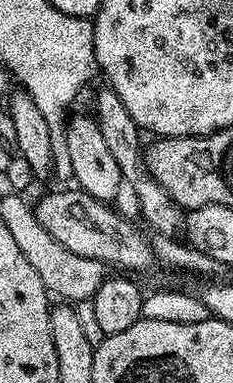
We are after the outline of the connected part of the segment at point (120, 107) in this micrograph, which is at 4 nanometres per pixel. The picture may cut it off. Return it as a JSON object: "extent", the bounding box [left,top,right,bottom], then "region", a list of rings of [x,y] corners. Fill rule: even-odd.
{"extent":[93,84,185,235],"region":[[[106,84],[100,86],[100,90],[95,94],[93,117],[99,124],[99,131],[109,147],[109,152],[113,152],[113,160],[117,160],[117,168],[121,168],[124,183],[129,190],[131,186],[136,200],[139,201],[139,210],[143,213],[144,220],[152,226],[151,230],[156,234],[182,235],[185,230],[185,211],[175,203],[173,196],[169,196],[169,192],[165,192],[165,188],[161,188],[161,184],[157,184],[157,180],[149,172],[144,147],[139,147],[139,125],[135,123],[133,116],[129,116],[121,96],[117,96],[113,87]]]}

